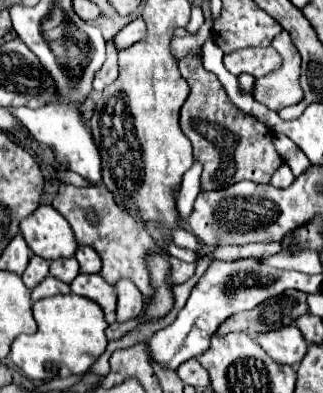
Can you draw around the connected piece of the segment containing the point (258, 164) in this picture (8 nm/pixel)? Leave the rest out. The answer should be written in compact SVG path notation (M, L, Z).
M193 50L179 62L179 72L187 80L191 92L181 108L181 130L193 144L193 156L203 162L201 190L217 190L241 180L253 180L267 184L273 172L283 164L279 152L273 146L273 132L257 118L235 110L231 114L231 102L221 86L219 78L205 70L197 58L201 50Z

